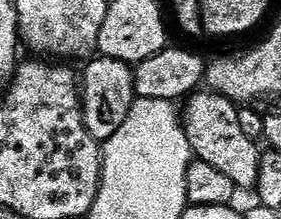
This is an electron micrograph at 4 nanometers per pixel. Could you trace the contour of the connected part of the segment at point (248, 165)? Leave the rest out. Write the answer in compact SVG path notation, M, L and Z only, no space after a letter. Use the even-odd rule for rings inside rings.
M198 90L184 101L181 125L196 159L215 166L215 170L235 182L238 190L256 189L263 152L257 149L258 141L249 140L247 134L243 134L243 126L239 126L239 108L234 101L219 92Z

